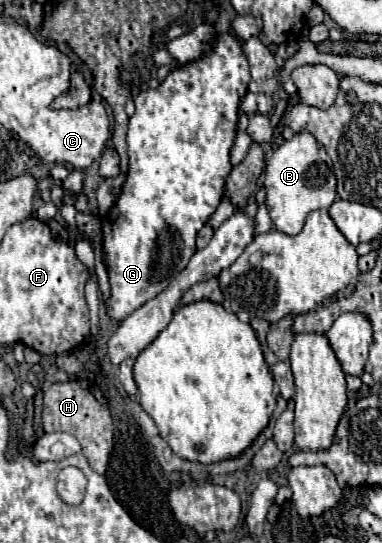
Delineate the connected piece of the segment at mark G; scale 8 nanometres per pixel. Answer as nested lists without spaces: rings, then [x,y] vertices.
[[[221,34],[217,36],[213,50],[207,52],[201,60],[189,62],[185,66],[181,66],[179,70],[169,72],[169,76],[161,82],[159,88],[151,88],[141,92],[133,102],[135,102],[135,116],[129,120],[129,132],[127,132],[127,146],[129,146],[129,172],[127,172],[127,180],[123,184],[123,192],[117,200],[117,204],[109,210],[109,214],[105,216],[105,232],[103,232],[103,252],[105,252],[105,264],[107,264],[107,272],[109,272],[109,286],[111,286],[111,296],[105,300],[105,310],[107,316],[115,322],[125,320],[131,312],[135,312],[139,306],[143,306],[147,300],[155,298],[157,294],[161,294],[169,282],[187,266],[189,258],[195,254],[195,236],[197,232],[205,226],[205,222],[209,220],[209,216],[215,212],[215,208],[219,206],[221,198],[223,198],[223,184],[227,174],[231,172],[231,162],[229,162],[229,150],[233,146],[235,140],[235,130],[237,130],[237,114],[239,114],[239,104],[241,98],[247,94],[247,84],[249,84],[249,64],[241,52],[239,42],[231,36],[231,34]]]

